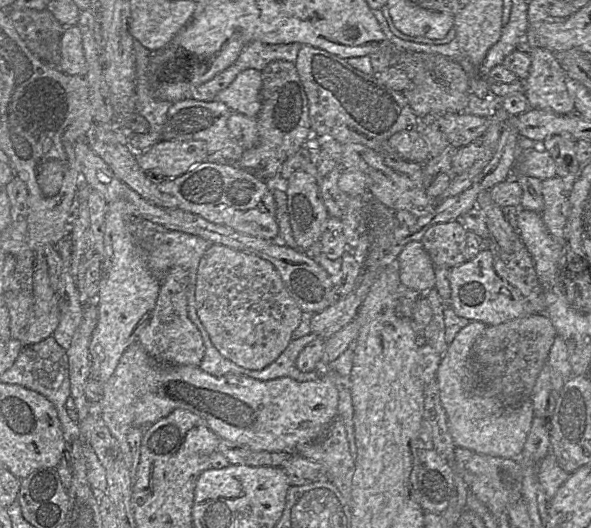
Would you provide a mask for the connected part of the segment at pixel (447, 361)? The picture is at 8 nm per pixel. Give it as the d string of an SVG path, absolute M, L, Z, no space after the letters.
M474 321L462 328L442 355L436 373L440 400L446 412L447 425L456 447L479 454L518 459L523 451L534 418L531 399L515 407L504 406L499 399L484 394L472 371L472 348L487 327Z

